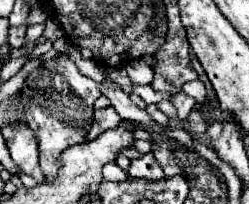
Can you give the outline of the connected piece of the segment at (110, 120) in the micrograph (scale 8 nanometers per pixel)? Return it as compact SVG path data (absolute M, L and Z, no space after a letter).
M107 107L107 109L97 109L97 111L95 111L93 125L91 125L91 131L87 133L85 141L95 139L97 135L105 133L107 129L115 129L119 123L121 123L121 117L117 115L117 111L115 111L113 107Z

